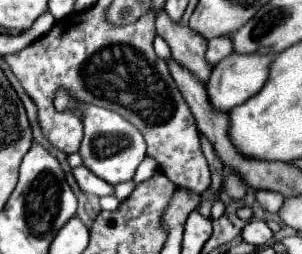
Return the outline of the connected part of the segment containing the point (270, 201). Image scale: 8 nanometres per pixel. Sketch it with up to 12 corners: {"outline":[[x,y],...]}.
{"outline":[[270,190],[256,192],[266,212],[278,214],[284,196]]}

